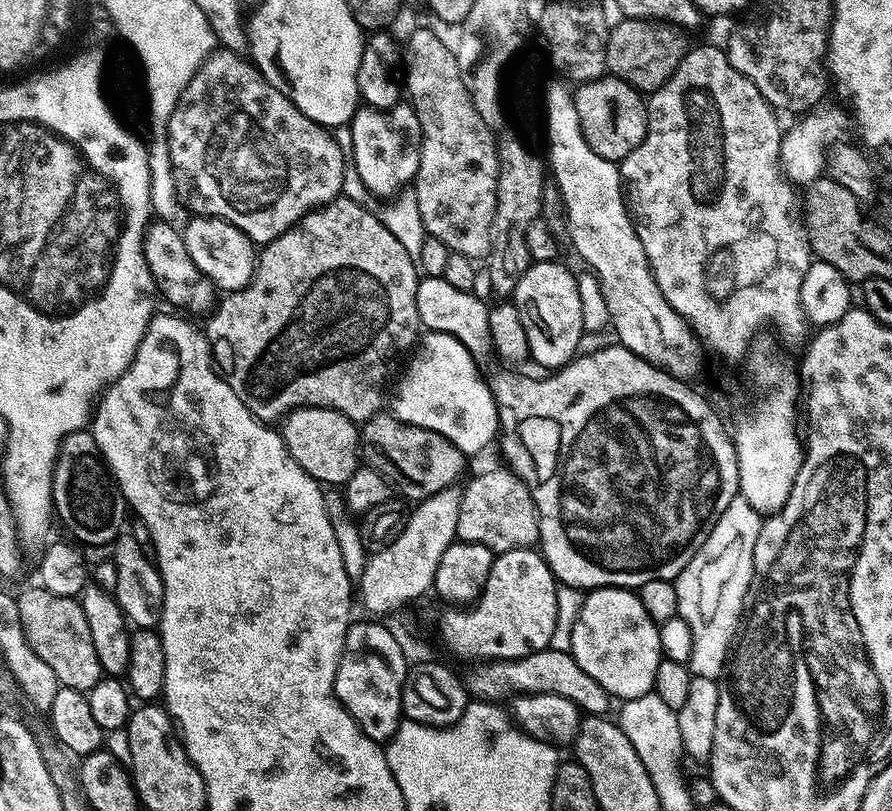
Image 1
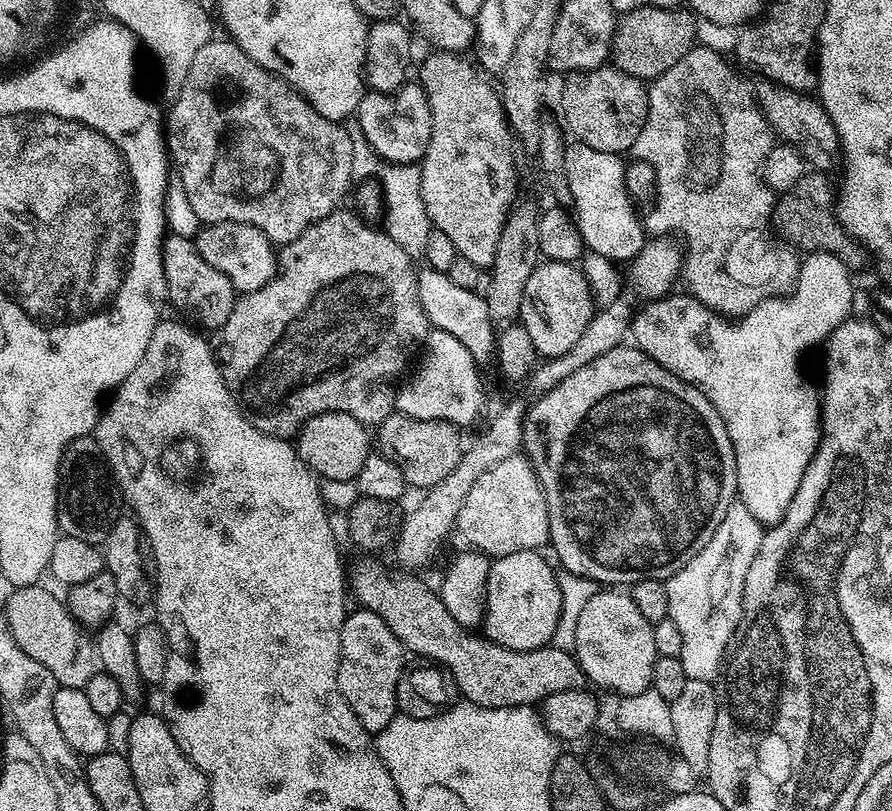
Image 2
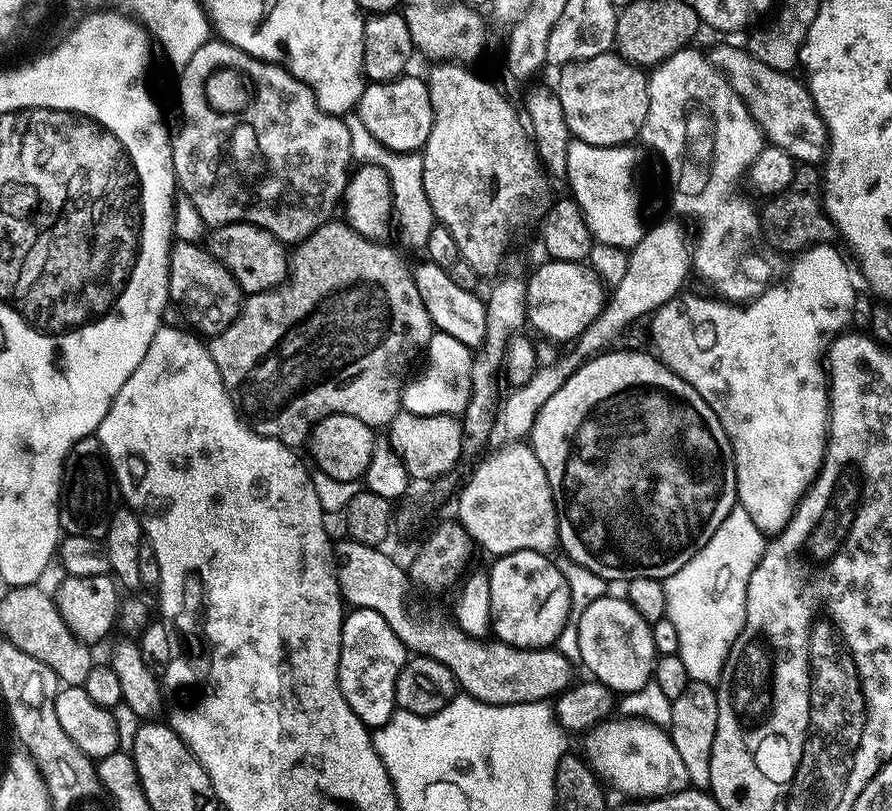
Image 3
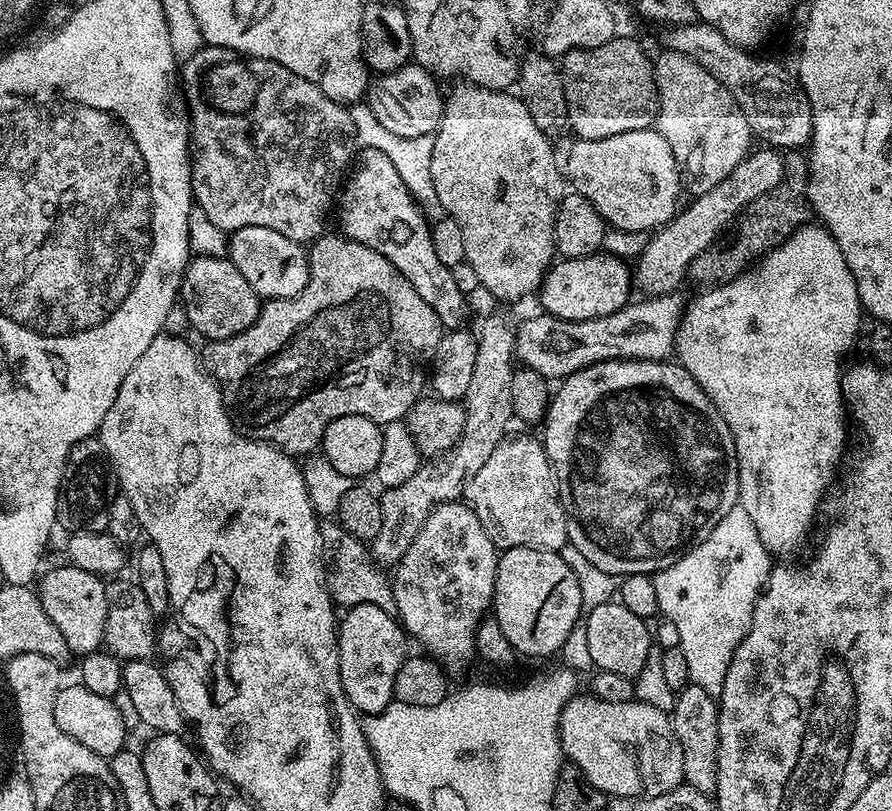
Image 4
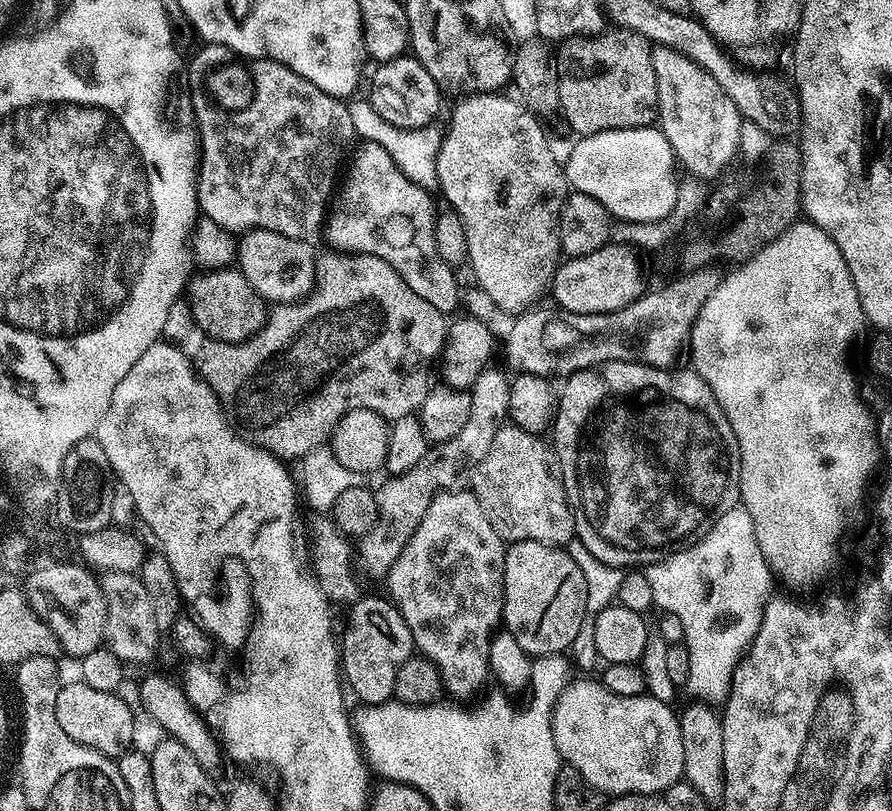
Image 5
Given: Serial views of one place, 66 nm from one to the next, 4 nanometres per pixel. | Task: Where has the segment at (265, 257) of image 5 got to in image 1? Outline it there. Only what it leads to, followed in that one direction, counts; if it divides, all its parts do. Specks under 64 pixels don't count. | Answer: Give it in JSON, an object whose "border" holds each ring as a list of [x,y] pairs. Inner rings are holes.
{"border":[[[193,215],[182,228],[186,251],[194,265],[206,279],[212,280],[217,289],[225,293],[245,288],[256,274],[257,245],[238,226],[217,216]]]}

